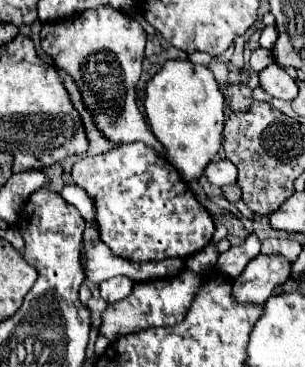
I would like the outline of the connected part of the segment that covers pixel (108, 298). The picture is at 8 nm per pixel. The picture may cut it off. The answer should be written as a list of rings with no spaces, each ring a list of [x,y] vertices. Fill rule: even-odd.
[[[112,277],[108,281],[102,281],[100,283],[100,297],[106,301],[106,303],[114,303],[114,301],[120,301],[124,297],[130,295],[130,289],[132,289],[132,281],[128,277]]]

